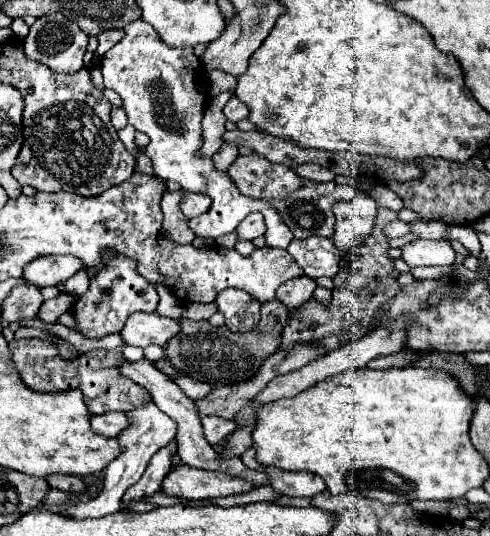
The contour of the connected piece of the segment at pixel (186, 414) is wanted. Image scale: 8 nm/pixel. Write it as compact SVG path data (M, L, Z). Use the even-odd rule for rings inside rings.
M141 358L141 360L137 360L137 362L123 360L123 362L119 364L119 370L121 370L123 376L131 378L133 382L137 382L137 384L141 384L145 390L149 390L149 394L151 394L151 398L157 402L157 406L159 406L167 416L171 416L171 420L177 422L177 438L175 438L175 440L177 440L177 454L181 456L183 464L195 466L195 468L203 468L203 470L227 472L227 474L231 474L231 476L235 476L235 478L241 478L241 480L251 482L255 488L269 484L269 476L267 476L265 472L247 468L247 466L241 462L241 458L221 458L221 454L203 438L201 418L199 418L199 414L197 414L197 410L195 410L193 400L187 398L187 396L183 394L183 390L181 390L167 374L159 372L159 368L155 366L155 362L151 362L151 360L147 360L147 358Z

